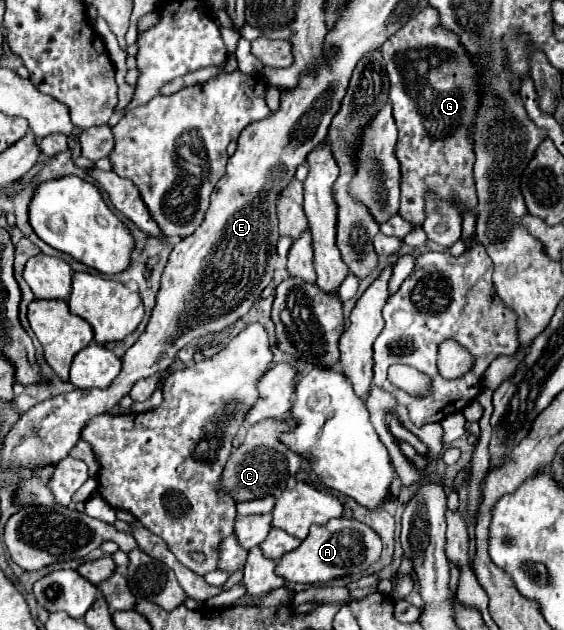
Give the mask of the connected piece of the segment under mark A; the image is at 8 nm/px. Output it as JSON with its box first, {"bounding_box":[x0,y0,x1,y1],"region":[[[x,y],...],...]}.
{"bounding_box":[276,518,382,584],"region":[[[332,518],[322,526],[312,526],[308,538],[302,540],[296,550],[284,554],[278,560],[276,574],[286,578],[290,584],[326,584],[334,578],[364,574],[378,562],[374,560],[376,554],[382,554],[382,540],[370,526],[358,520]]]}

